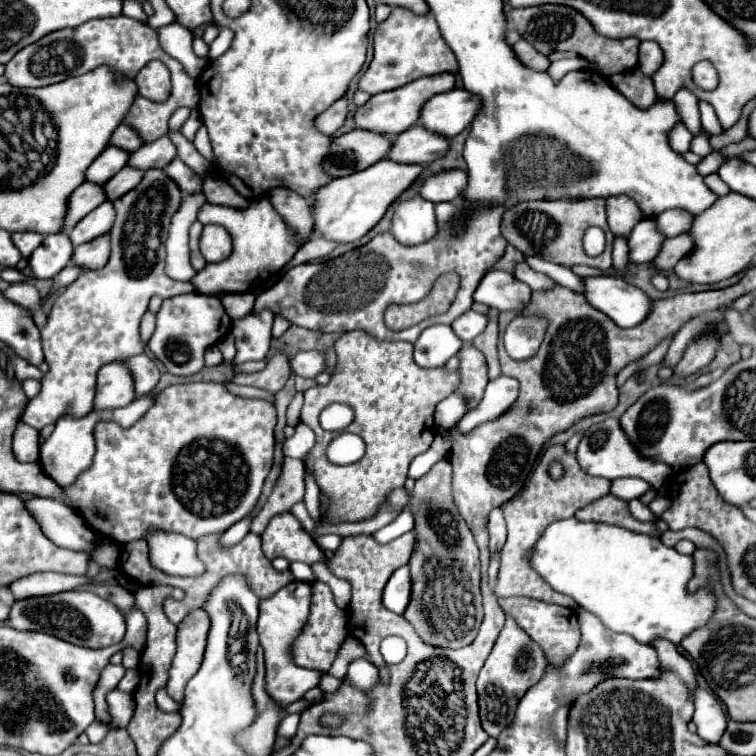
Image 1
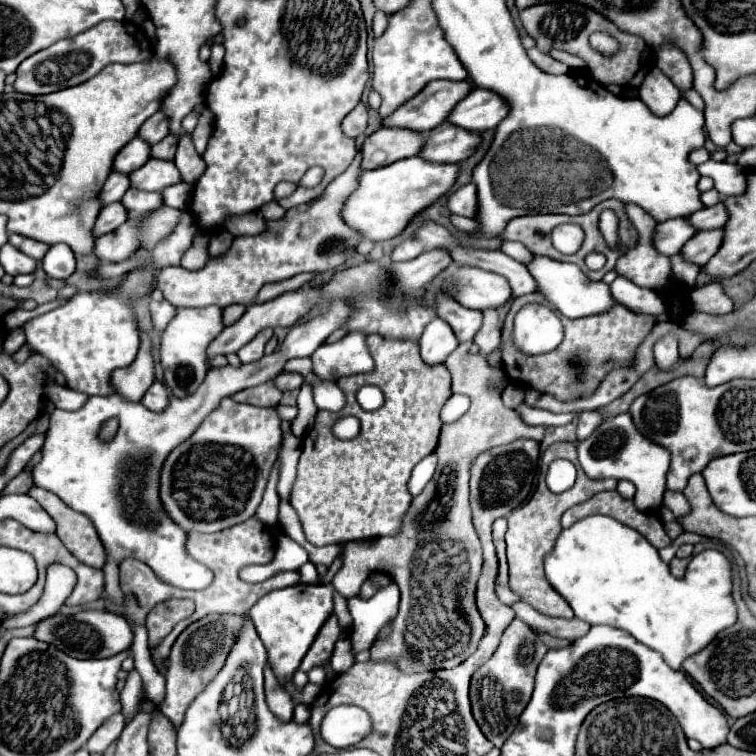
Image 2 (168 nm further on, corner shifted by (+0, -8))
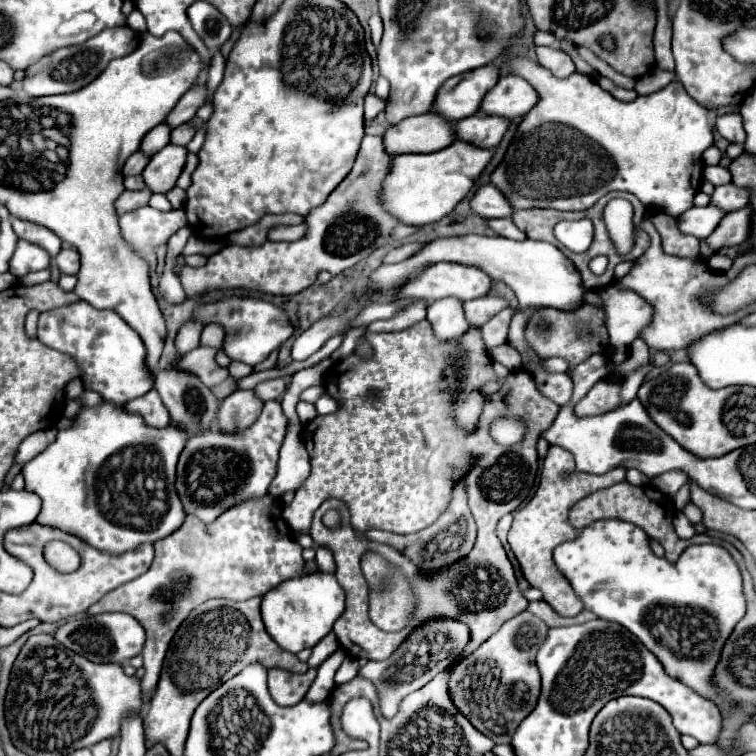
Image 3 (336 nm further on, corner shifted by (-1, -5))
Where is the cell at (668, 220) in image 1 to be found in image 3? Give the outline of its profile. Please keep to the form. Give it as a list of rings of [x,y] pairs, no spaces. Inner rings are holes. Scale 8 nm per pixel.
[[[734,183],[720,185],[712,193],[712,205],[716,205],[724,213],[730,213],[730,211],[738,211],[738,209],[746,207],[748,197],[750,195],[744,189],[738,189]]]

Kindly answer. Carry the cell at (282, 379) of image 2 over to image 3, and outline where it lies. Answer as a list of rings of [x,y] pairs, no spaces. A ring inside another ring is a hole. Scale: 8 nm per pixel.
[[[278,377],[278,379],[268,379],[268,381],[262,381],[254,387],[254,391],[258,393],[258,397],[262,397],[264,401],[270,401],[270,399],[278,399],[284,391],[286,391],[286,379],[284,377]]]

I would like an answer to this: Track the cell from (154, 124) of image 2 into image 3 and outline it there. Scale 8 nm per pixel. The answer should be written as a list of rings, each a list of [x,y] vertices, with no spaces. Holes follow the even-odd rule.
[[[202,85],[202,89],[194,89],[194,87],[192,87],[190,93],[186,93],[186,95],[176,103],[176,107],[166,115],[164,123],[166,123],[170,129],[174,129],[174,127],[178,127],[178,125],[194,119],[196,109],[198,109],[200,105],[204,105],[202,97],[206,97],[204,85]]]

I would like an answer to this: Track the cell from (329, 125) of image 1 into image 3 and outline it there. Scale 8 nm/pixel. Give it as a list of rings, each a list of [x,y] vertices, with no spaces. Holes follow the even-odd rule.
[[[366,95],[366,101],[364,101],[364,121],[372,121],[382,109],[384,109],[384,101],[382,99],[378,99],[376,95]]]

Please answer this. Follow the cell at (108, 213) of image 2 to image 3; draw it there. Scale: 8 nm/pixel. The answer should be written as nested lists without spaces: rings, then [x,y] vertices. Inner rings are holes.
[[[142,189],[142,191],[138,191],[138,193],[124,191],[124,193],[116,199],[116,203],[114,203],[116,213],[118,213],[118,215],[124,215],[124,213],[130,213],[130,211],[134,211],[134,209],[138,209],[138,207],[144,207],[144,205],[148,203],[150,195],[152,195],[152,193],[150,193],[148,189]]]

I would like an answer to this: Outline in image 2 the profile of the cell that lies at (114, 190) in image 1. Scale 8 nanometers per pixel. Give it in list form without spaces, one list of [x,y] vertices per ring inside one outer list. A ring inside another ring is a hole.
[[[151,158],[147,164],[137,168],[131,174],[131,186],[147,192],[161,192],[167,186],[173,186],[181,180],[173,160]]]

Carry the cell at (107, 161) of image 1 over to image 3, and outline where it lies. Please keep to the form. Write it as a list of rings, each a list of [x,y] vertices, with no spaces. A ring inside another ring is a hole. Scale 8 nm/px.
[[[160,123],[160,125],[156,125],[152,131],[148,131],[144,135],[138,151],[142,151],[144,155],[152,157],[154,153],[158,153],[168,143],[168,139],[170,139],[170,127],[164,125],[164,123]]]

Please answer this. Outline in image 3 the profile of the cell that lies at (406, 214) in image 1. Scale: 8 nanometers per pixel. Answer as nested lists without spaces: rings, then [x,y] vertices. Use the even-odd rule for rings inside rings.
[[[406,243],[406,245],[400,245],[400,247],[392,249],[392,251],[384,257],[384,261],[386,261],[386,263],[400,263],[400,261],[412,257],[414,253],[418,253],[422,247],[424,247],[424,243]]]

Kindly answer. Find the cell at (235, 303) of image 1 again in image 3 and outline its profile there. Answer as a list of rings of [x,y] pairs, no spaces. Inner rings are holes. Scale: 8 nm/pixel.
[[[210,323],[204,327],[202,331],[202,343],[200,345],[208,345],[208,347],[220,347],[224,341],[224,327],[220,323]]]

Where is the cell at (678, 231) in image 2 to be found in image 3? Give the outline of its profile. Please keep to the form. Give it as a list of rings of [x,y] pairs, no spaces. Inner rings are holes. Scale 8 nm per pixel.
[[[714,205],[692,207],[678,217],[678,229],[682,235],[692,235],[696,239],[706,239],[722,219],[722,211]]]

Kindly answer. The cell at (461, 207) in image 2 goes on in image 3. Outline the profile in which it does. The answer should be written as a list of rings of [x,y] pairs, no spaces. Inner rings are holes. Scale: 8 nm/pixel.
[[[490,183],[482,185],[476,189],[476,193],[470,199],[470,209],[484,217],[484,219],[492,219],[492,217],[510,217],[512,209],[508,205],[508,201],[502,197],[502,193],[498,193],[498,189],[494,189]]]

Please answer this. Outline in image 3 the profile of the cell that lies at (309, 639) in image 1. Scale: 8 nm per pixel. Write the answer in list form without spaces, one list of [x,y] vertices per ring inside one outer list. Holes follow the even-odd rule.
[[[330,631],[316,647],[312,647],[312,655],[308,659],[308,665],[310,667],[318,667],[322,661],[326,661],[334,651],[338,651],[340,645],[338,645],[338,639],[336,635]]]

